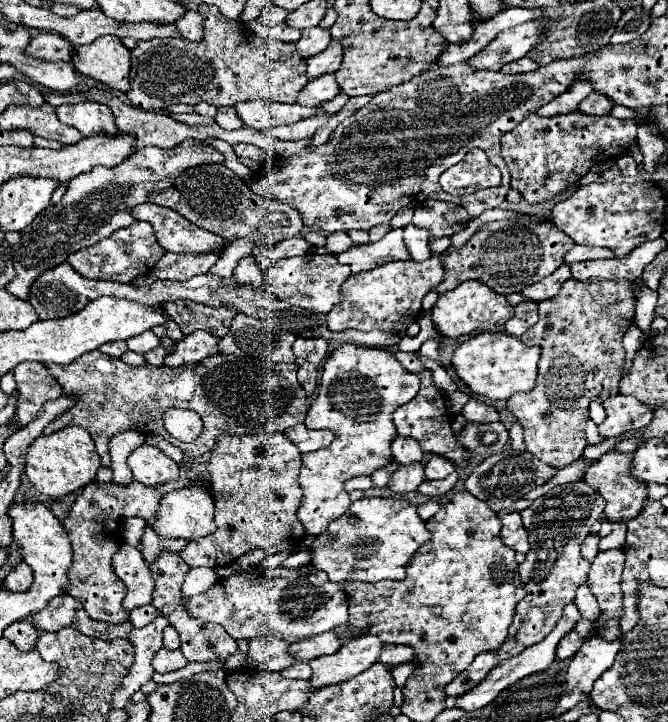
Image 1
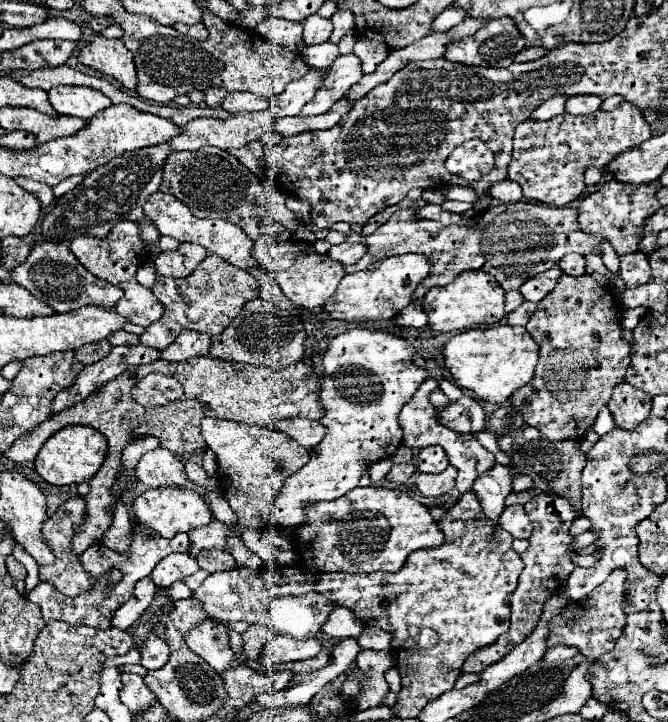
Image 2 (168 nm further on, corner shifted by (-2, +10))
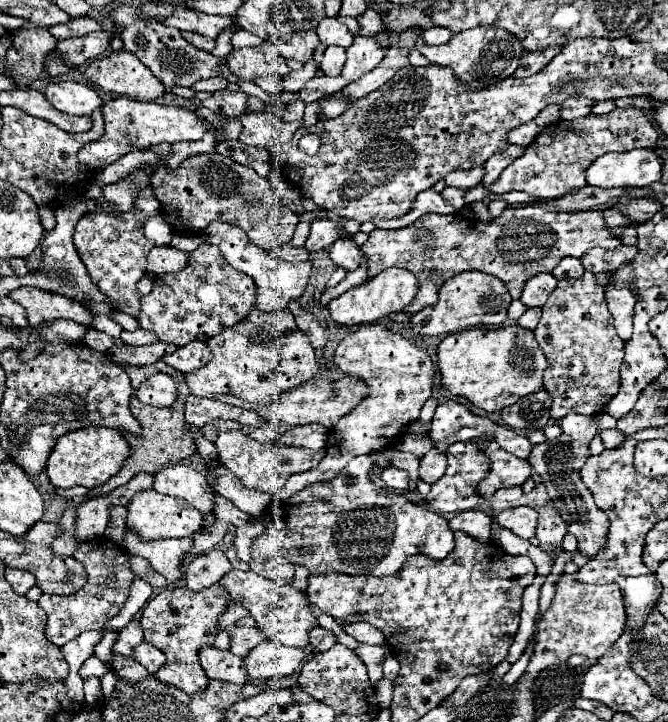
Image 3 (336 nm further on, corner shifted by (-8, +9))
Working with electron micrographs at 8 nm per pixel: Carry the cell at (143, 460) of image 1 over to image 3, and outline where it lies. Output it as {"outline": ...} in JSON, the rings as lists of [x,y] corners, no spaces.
{"outline":[[[182,463],[164,465],[154,475],[154,489],[164,495],[184,497],[202,515],[212,513],[214,493],[206,481],[206,475],[188,465],[182,465]]]}

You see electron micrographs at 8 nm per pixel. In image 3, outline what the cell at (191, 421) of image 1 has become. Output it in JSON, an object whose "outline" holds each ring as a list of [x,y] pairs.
{"outline":[[[230,429],[230,431],[218,431],[216,439],[216,449],[220,455],[220,461],[224,467],[228,467],[244,487],[264,491],[268,495],[278,495],[280,487],[284,487],[286,479],[294,473],[308,471],[320,463],[324,457],[324,451],[308,451],[300,447],[280,447],[278,443],[260,443],[252,439],[250,435],[244,435],[240,429]]]}

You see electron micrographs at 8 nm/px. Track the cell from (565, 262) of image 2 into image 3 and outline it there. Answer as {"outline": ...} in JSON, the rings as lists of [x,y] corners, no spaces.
{"outline":[[[564,257],[558,265],[556,265],[556,269],[552,271],[552,275],[556,277],[556,279],[570,279],[570,277],[580,277],[580,275],[584,275],[584,265],[582,265],[582,261],[580,259],[576,259],[576,257]]]}

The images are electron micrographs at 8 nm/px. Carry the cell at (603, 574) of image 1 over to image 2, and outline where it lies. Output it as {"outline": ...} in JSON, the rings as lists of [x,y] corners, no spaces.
{"outline":[[[614,570],[606,578],[606,582],[600,584],[598,588],[594,588],[588,596],[568,602],[566,610],[560,616],[550,620],[550,634],[546,640],[548,648],[558,646],[558,644],[574,646],[588,660],[596,660],[602,654],[606,654],[608,650],[612,650],[626,624],[624,582],[626,582],[626,570]]]}

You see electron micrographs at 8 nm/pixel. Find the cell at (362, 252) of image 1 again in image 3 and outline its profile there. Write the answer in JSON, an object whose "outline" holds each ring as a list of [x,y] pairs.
{"outline":[[[344,233],[344,237],[338,237],[336,243],[330,247],[330,257],[336,265],[354,271],[360,265],[362,259],[362,251],[360,247],[352,241],[352,237],[348,233]]]}

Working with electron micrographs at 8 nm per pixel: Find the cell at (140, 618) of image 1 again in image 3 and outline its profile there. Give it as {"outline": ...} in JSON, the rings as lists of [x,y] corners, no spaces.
{"outline":[[[218,549],[208,551],[192,559],[192,563],[186,567],[186,573],[184,573],[186,587],[192,591],[202,591],[212,583],[216,583],[228,571],[232,571],[232,563],[224,555],[224,551],[218,551]]]}

